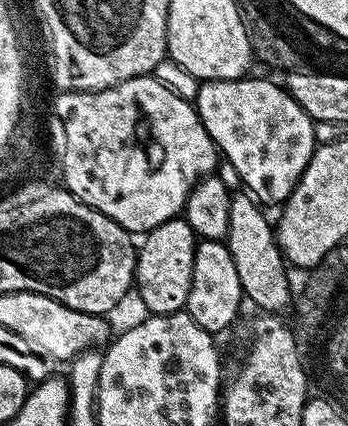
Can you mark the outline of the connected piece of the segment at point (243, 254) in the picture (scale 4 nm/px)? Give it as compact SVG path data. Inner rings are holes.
M235 194L228 209L228 233L224 242L232 253L232 261L236 261L243 296L249 302L251 299L259 307L259 312L282 313L290 303L290 279L286 276L288 264L278 248L275 228L261 210L265 211L249 194Z

